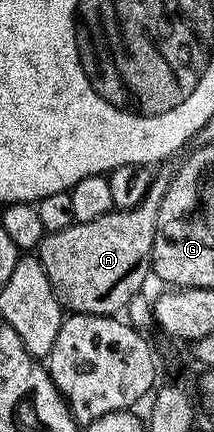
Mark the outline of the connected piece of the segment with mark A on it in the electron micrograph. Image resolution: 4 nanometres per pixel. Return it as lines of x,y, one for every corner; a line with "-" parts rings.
156,171
147,196
143,196
143,200
135,208
130,210
114,208
110,214
99,216
99,220
74,222
72,226
54,234
46,233
41,239
41,245
37,247
35,257
40,260
43,272
47,272
47,280
51,280
51,288
62,308
74,314
113,316
116,315
116,310
124,311
131,296
143,290
145,277
150,277
151,274
159,204
163,204
163,196
167,196
170,177
170,171

